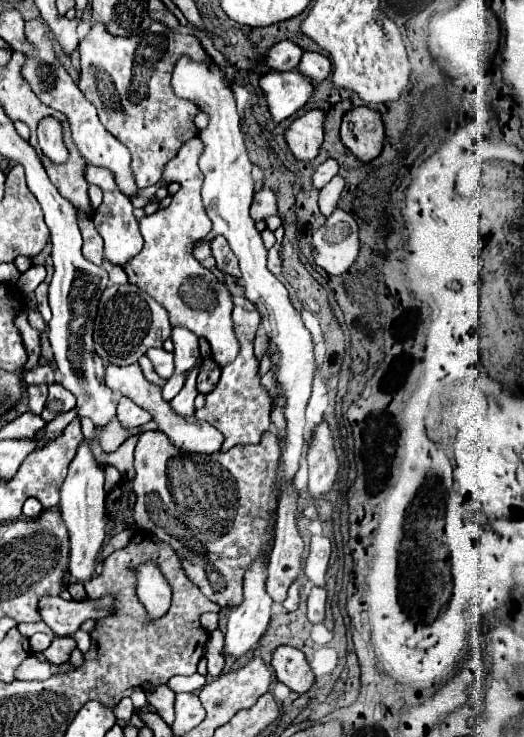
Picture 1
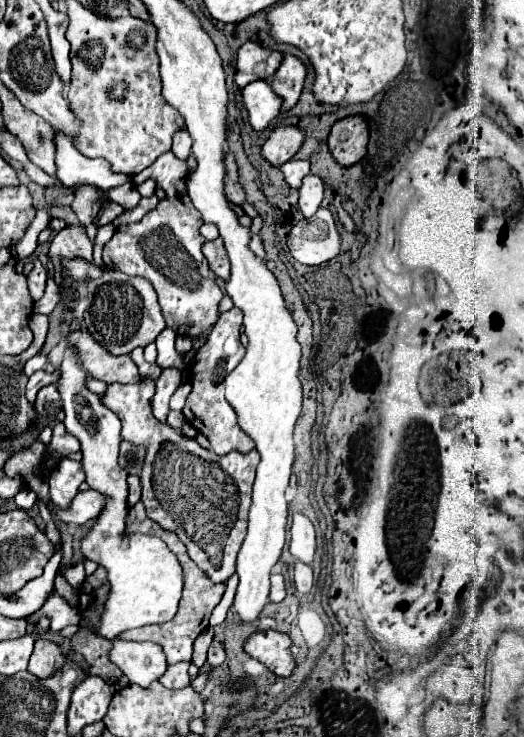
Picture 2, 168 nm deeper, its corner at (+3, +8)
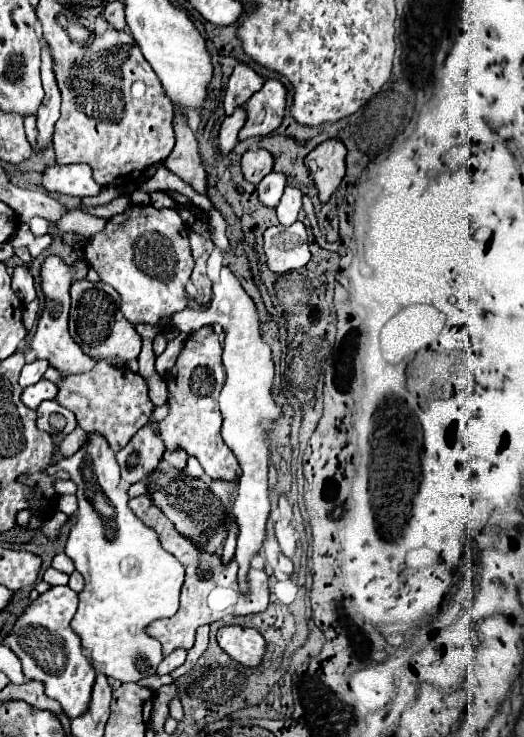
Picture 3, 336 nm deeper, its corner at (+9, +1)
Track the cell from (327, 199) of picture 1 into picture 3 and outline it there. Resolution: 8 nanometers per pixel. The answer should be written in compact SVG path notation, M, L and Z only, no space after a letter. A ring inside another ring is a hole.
M286 187L280 203L276 205L276 215L278 215L280 225L284 225L284 227L292 225L300 213L300 209L302 209L302 193L296 187Z

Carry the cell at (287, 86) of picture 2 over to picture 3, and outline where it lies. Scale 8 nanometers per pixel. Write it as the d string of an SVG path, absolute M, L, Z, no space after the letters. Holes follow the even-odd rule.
M268 79L264 87L244 103L246 123L238 133L238 141L248 137L266 137L270 135L284 117L286 109L286 87L278 79Z

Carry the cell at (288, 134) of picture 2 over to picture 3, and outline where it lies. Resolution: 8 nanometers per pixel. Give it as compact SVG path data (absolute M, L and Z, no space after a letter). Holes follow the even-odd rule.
M256 149L256 151L246 151L242 155L240 169L250 183L258 185L272 171L272 163L274 163L274 157L268 151Z

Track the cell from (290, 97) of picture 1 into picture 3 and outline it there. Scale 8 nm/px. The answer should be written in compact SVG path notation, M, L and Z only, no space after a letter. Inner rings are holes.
M238 107L230 117L226 117L220 125L220 133L218 133L218 151L220 153L230 153L234 149L234 145L238 143L238 131L242 129L246 121L246 111L242 107Z

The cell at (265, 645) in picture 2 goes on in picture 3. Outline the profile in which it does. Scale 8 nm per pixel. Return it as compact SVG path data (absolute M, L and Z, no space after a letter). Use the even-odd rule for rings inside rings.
M228 625L220 627L216 633L218 645L238 663L246 667L256 667L262 661L264 655L264 637L252 629L252 627L240 627L240 625Z

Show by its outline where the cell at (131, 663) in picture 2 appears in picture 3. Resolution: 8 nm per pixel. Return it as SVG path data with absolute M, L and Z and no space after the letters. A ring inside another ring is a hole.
M90 435L90 443L86 447L82 447L78 453L74 453L72 457L64 457L60 459L56 465L52 465L46 469L46 473L56 473L58 469L66 471L70 475L70 479L78 485L78 491L76 491L76 499L78 499L78 513L76 513L76 521L70 529L70 535L68 535L68 541L66 541L66 555L76 563L76 571L84 577L84 589L78 593L80 597L80 603L78 603L78 611L72 619L72 627L74 631L80 635L82 639L82 647L90 653L90 659L96 667L100 667L100 671L106 675L106 677L114 677L122 683L128 683L128 681L138 681L138 679L144 679L148 675L154 675L156 673L156 667L158 663L162 661L162 645L152 639L150 635L146 635L146 627L160 618L172 617L176 611L178 611L178 597L180 597L180 587L182 587L182 581L184 581L184 567L182 563L164 551L164 547L158 543L158 535L154 533L152 527L146 527L128 507L128 493L122 489L120 485L120 469L118 469L118 463L116 463L116 457L112 453L112 449L108 447L106 439L102 435Z

